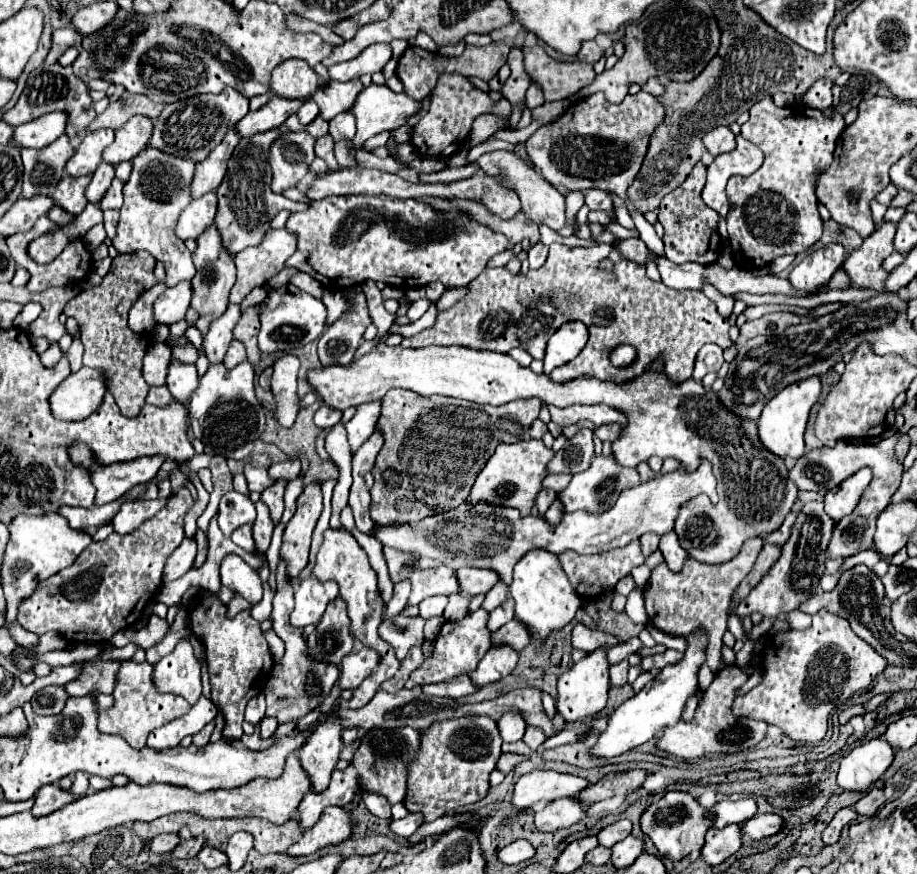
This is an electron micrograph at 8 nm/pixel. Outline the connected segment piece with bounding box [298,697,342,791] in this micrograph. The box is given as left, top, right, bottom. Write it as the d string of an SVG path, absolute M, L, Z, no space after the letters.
M340 697L334 699L334 705L328 713L322 713L316 721L318 725L310 731L306 743L298 749L302 767L308 771L314 791L322 791L330 783L330 773L338 763L342 749L342 725L336 711L340 707Z

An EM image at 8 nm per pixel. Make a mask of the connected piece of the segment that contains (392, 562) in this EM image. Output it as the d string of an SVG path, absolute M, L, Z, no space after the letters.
M384 547L384 557L386 557L386 563L388 563L388 569L390 569L390 577L394 583L402 581L408 577L408 571L402 573L402 567L404 563L408 565L408 557L406 555L400 555L400 551L394 551L390 547Z

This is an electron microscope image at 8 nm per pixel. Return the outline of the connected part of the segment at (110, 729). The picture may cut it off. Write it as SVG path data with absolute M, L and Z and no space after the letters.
M132 659L122 663L118 671L118 683L114 689L114 705L108 711L100 713L98 719L98 729L102 733L110 735L120 735L124 737L134 749L142 749L146 745L148 735L166 723L170 723L176 717L182 717L184 713L190 711L190 703L178 695L170 693L158 693L152 685L152 665L150 663L134 663Z

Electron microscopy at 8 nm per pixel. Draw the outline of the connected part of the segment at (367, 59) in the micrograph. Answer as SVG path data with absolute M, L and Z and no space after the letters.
M388 43L370 45L356 59L332 65L328 69L330 79L334 79L334 81L350 81L350 79L358 79L364 73L372 75L372 73L382 71L390 59L392 59L392 47Z

